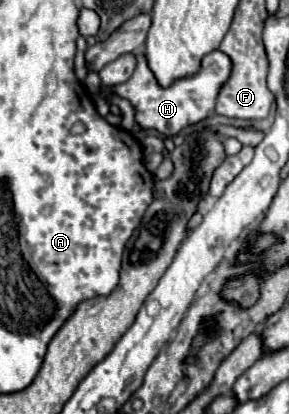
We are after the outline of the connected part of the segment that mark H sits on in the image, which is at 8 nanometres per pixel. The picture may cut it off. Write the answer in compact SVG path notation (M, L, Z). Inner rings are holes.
M213 50L201 60L201 68L197 70L197 74L187 76L187 78L179 78L171 86L163 88L157 82L151 68L147 66L145 54L137 54L136 59L135 72L127 82L119 84L115 88L101 88L101 92L95 96L97 112L101 116L109 114L109 106L105 102L105 96L115 92L121 98L127 98L131 102L131 106L135 108L135 114L139 116L139 126L141 128L153 128L153 130L157 130L157 132L161 132L165 136L175 136L183 128L187 128L191 124L197 124L203 118L207 118L215 108L219 90L223 88L223 84L229 80L229 74L231 74L231 58L227 54L223 54L221 50Z

